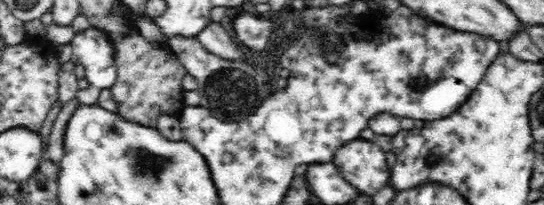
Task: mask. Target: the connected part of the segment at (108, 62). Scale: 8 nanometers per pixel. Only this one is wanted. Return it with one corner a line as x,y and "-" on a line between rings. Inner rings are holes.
93,26
76,31
70,47
74,60
84,67
84,79
98,89
108,89
116,83
113,47
102,31

